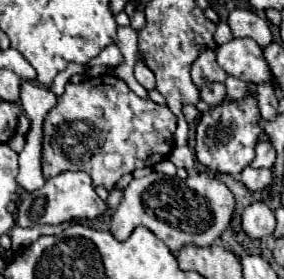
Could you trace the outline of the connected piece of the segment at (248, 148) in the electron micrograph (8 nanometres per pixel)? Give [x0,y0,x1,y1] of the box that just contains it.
[195,93,263,175]

